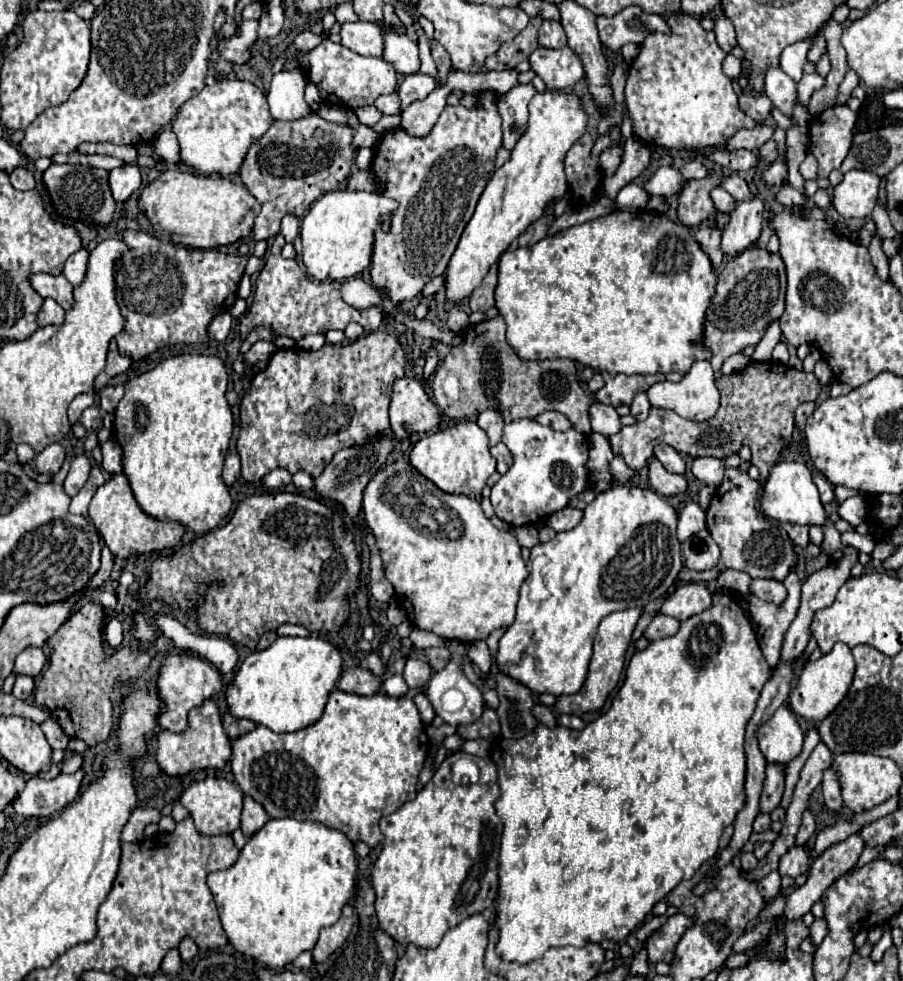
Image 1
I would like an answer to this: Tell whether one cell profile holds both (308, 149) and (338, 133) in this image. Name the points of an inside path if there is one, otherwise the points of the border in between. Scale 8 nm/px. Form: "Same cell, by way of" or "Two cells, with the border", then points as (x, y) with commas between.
Same cell, by way of (312, 143)

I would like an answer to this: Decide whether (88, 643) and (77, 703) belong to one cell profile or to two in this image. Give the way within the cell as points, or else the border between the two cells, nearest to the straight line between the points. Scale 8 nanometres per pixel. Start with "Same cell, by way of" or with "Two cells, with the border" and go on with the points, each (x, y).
Same cell, by way of (73, 683)

